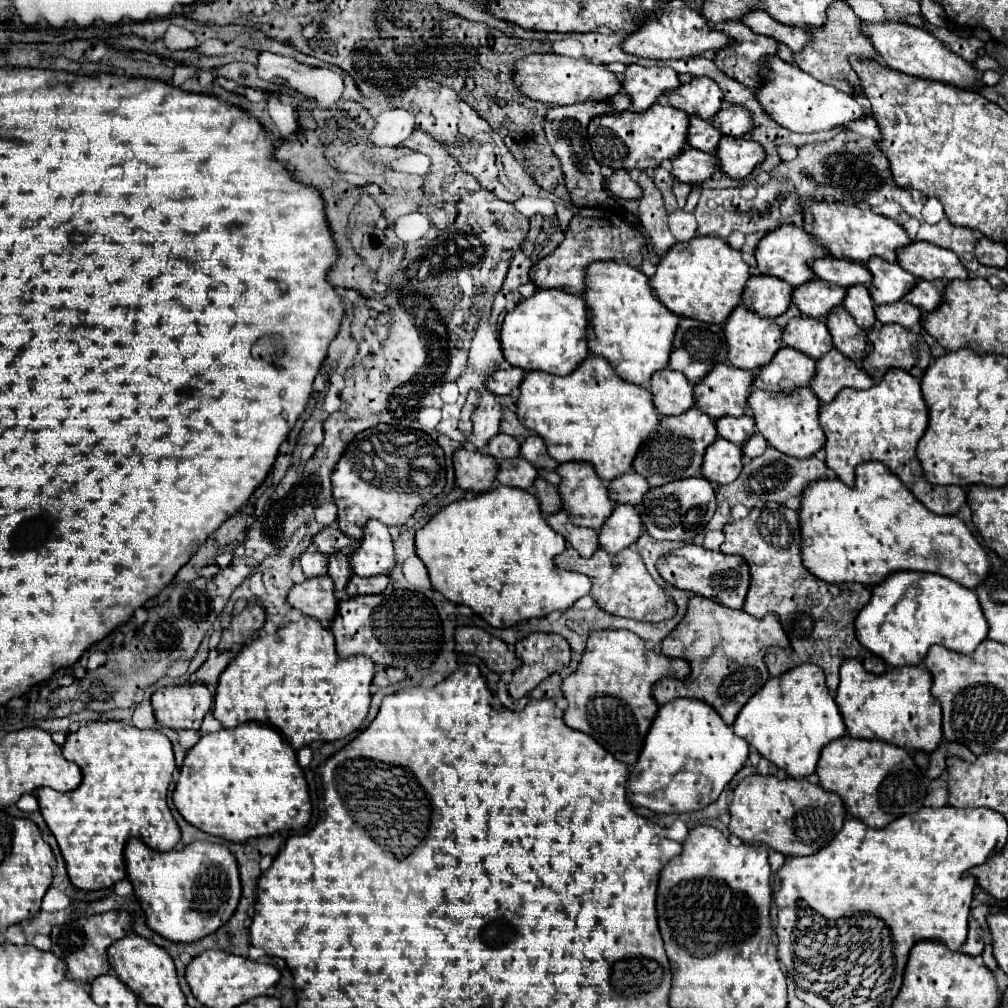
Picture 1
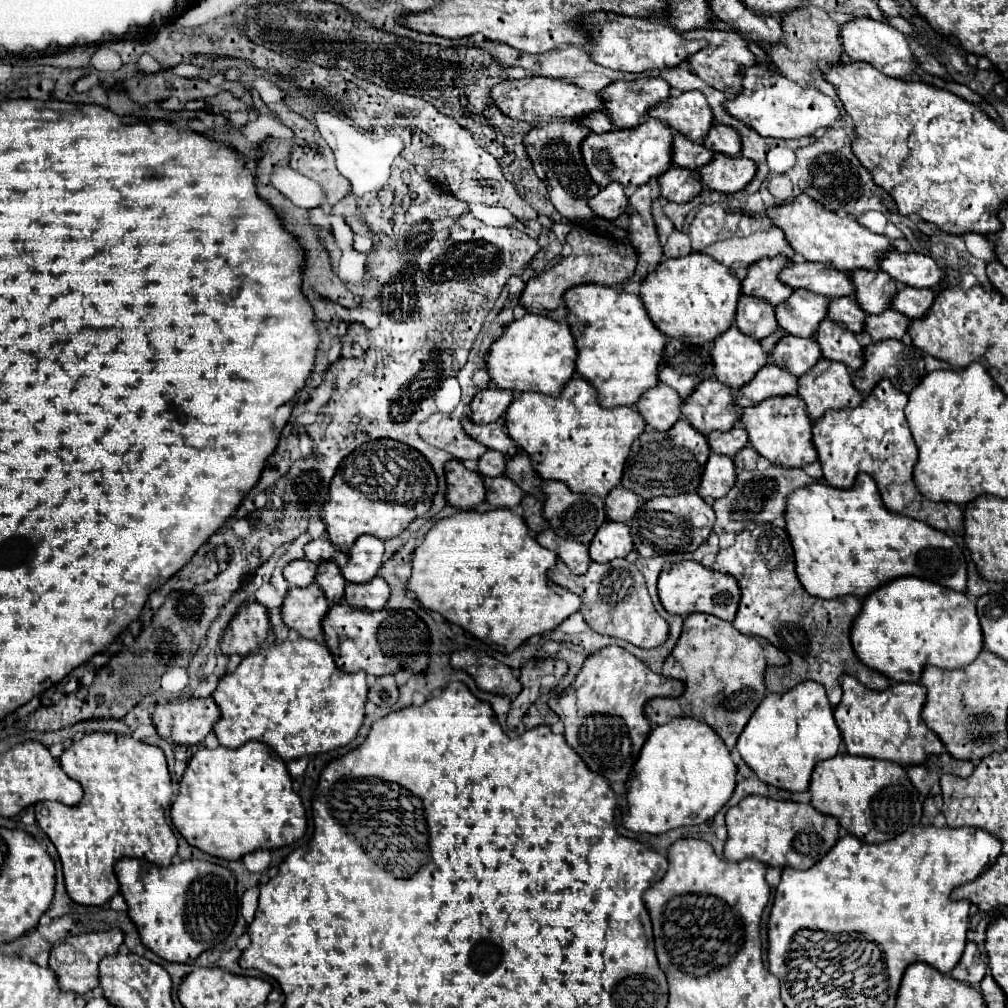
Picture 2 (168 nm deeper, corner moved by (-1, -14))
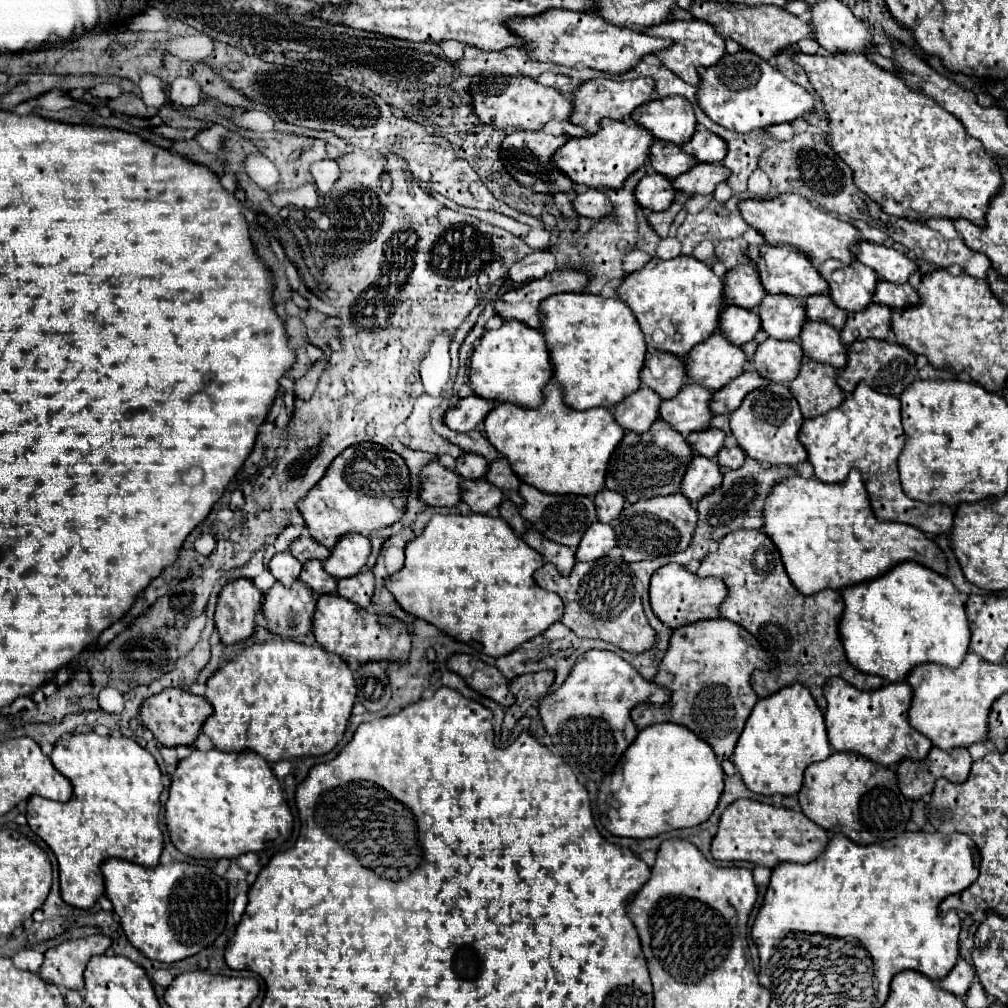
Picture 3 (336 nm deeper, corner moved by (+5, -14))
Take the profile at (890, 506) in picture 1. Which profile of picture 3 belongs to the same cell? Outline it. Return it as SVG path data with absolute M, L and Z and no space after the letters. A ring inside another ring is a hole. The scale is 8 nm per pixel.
M850 470L848 478L840 484L824 484L818 478L802 478L802 476L792 476L788 480L782 480L768 494L764 502L762 518L764 518L762 532L776 544L782 556L782 562L786 566L786 572L792 584L796 586L796 590L800 590L806 596L816 594L824 588L842 590L846 586L878 578L886 570L890 570L892 566L904 560L916 560L936 570L938 574L948 572L944 552L932 540L928 540L922 530L900 522L880 522L872 514L868 492L864 488L864 482L858 470Z

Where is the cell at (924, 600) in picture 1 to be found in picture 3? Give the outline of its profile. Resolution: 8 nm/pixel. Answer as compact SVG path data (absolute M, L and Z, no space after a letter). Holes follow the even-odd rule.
M912 560L896 564L896 568L886 572L886 576L878 576L876 580L844 588L842 600L844 612L838 624L840 640L848 656L848 662L860 672L878 674L888 682L900 682L916 664L936 662L948 668L956 668L968 654L970 628L966 620L962 594L954 588L954 584L946 576L932 572L922 564L916 564Z

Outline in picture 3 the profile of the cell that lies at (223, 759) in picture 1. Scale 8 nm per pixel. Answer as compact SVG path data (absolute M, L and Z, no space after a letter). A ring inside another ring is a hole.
M216 748L202 752L192 750L192 754L178 762L172 774L172 784L168 790L168 802L164 806L164 820L170 832L172 844L188 856L220 860L236 858L248 852L262 852L266 846L282 844L292 830L292 814L282 798L282 788L278 778L272 774L270 764L254 752L220 752Z

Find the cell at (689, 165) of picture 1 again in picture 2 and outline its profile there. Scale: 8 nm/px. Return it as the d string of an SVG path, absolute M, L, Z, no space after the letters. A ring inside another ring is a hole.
M672 166L668 172L658 176L662 196L670 202L690 202L702 192L702 180L698 172L690 172L688 168Z

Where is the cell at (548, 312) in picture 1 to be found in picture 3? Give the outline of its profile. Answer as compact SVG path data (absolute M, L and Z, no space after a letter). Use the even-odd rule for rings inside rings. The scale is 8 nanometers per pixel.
M508 320L498 330L486 332L470 356L468 378L472 392L486 400L520 404L522 408L540 406L542 388L552 378L552 364L542 332L516 320Z

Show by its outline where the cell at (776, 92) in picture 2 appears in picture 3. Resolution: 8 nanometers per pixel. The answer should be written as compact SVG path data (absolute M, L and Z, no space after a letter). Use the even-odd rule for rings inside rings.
M740 50L736 54L724 54L718 64L710 68L698 68L700 86L698 86L698 104L704 114L716 124L736 130L750 132L762 130L772 124L792 122L812 110L812 96L792 80L788 80L778 68L768 60L758 58L754 52Z

